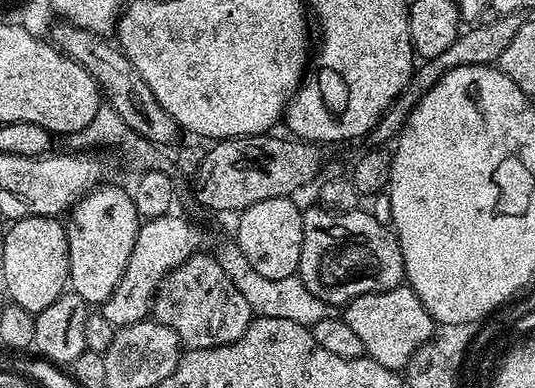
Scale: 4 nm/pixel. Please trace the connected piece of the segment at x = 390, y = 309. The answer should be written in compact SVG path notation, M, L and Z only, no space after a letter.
M406 283L389 291L357 295L357 299L342 306L341 316L361 339L364 354L381 363L381 367L396 371L406 369L413 351L430 341L437 328L436 321L429 315L429 311L425 311L415 292Z

